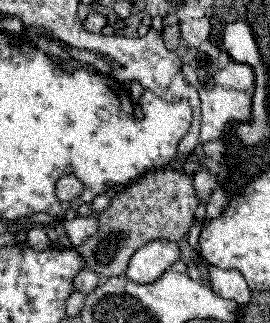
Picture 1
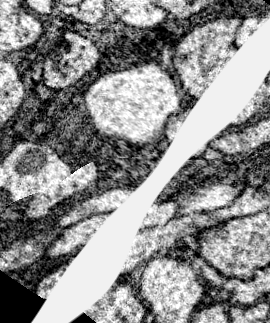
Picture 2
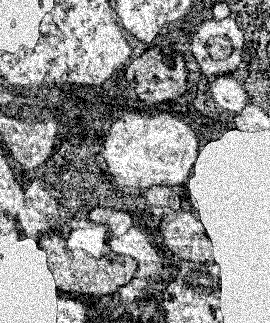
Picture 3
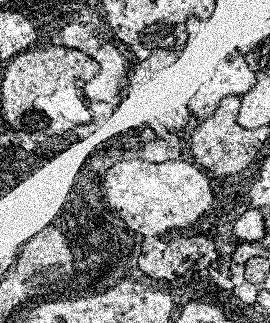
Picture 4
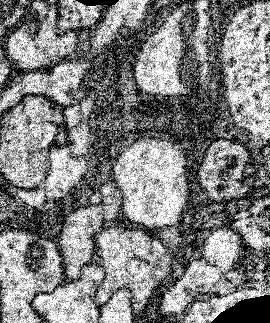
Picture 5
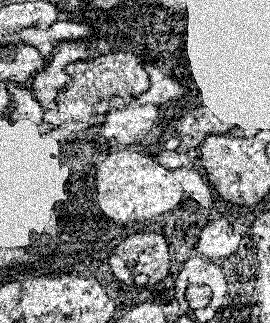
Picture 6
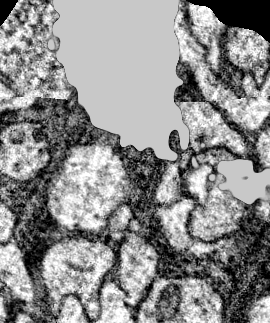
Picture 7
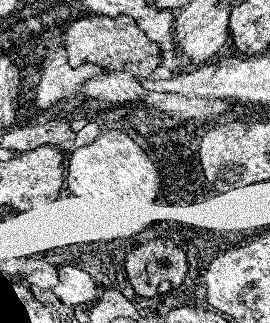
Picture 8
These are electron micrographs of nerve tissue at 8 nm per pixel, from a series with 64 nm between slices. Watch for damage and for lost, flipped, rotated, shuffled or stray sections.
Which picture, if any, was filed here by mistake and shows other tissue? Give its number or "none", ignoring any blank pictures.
1

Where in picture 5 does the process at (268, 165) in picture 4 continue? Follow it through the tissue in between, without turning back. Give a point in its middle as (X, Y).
(198, 279)

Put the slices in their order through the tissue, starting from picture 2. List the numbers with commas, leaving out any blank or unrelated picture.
2, 8, 6, 5, 7, 3, 4

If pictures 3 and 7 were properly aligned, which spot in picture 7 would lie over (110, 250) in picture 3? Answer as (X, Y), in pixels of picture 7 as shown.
(195, 207)

